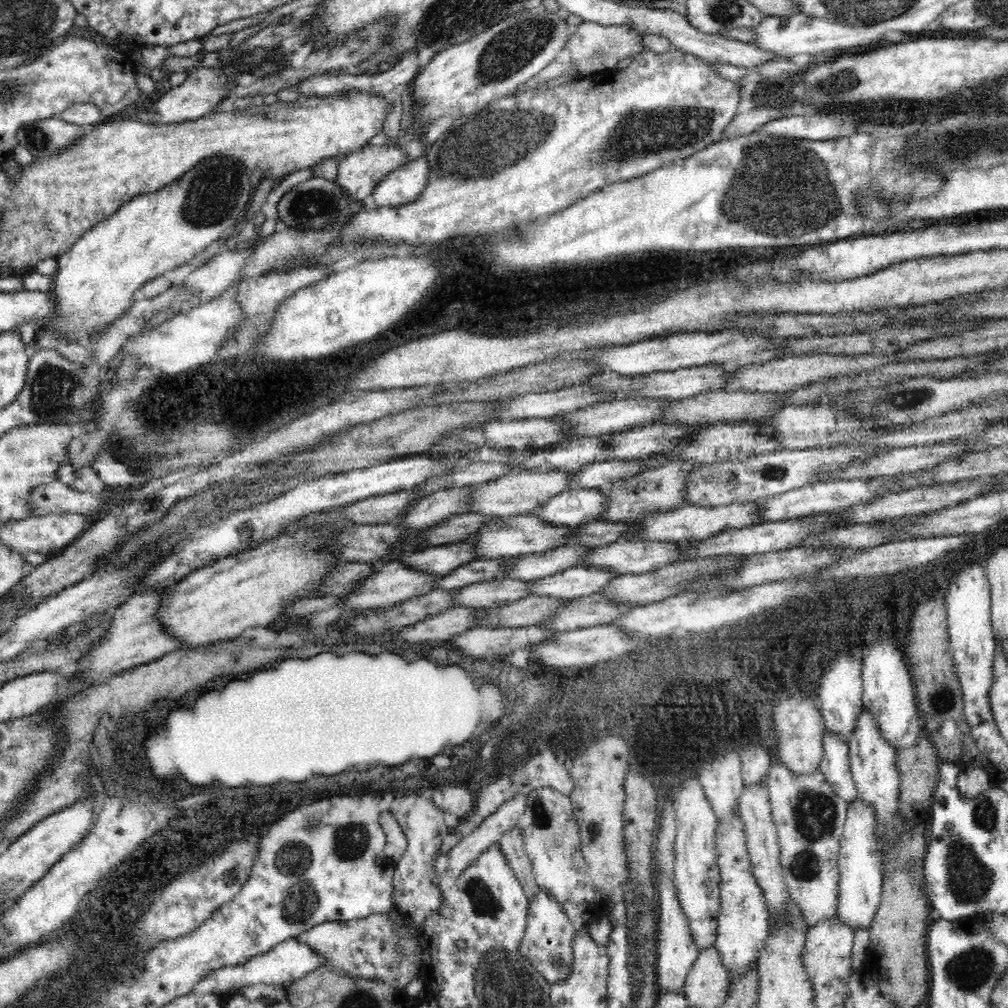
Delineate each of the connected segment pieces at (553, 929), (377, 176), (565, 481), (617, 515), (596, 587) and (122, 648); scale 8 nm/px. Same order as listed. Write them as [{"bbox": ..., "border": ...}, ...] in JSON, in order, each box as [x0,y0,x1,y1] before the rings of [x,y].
[{"bbox":[519,888,576,984],"border":[[[541,888],[536,896],[529,900],[527,923],[524,936],[520,941],[519,951],[530,960],[540,976],[550,984],[563,981],[572,968],[573,950],[571,946],[576,931],[572,921],[564,913],[562,905]]]},{"bbox":[334,143,412,200],"border":[[[381,143],[366,146],[360,151],[340,159],[337,177],[334,181],[347,192],[347,196],[352,200],[370,200],[373,188],[376,188],[376,185],[384,176],[394,171],[395,168],[403,167],[403,164],[412,160],[410,157],[407,159],[406,156],[404,149],[399,146],[392,147],[386,144],[382,145]]]},{"bbox":[469,470,571,517],"border":[[[559,470],[548,472],[512,471],[500,476],[500,478],[477,484],[469,496],[471,498],[471,510],[475,513],[498,517],[531,514],[531,510],[536,506],[548,502],[552,496],[561,490],[571,488],[569,486],[570,473]]]},{"bbox":[599,462,700,522],"border":[[[668,462],[664,465],[660,465],[659,467],[653,469],[646,469],[638,474],[616,480],[616,482],[612,482],[611,485],[606,488],[600,487],[599,492],[603,493],[603,497],[607,500],[607,509],[603,512],[601,516],[602,521],[606,522],[627,522],[627,520],[638,520],[650,513],[655,513],[656,511],[665,511],[668,509],[675,509],[678,507],[683,507],[688,503],[684,503],[682,498],[686,495],[684,489],[686,489],[686,475],[688,475],[688,471],[694,469],[694,467],[698,467],[700,463],[696,462]]]},{"bbox":[530,566,618,600],"border":[[[578,566],[554,576],[530,581],[530,591],[534,596],[555,596],[570,600],[598,593],[608,586],[609,580],[618,576],[618,573]]]},{"bbox":[74,588,181,685],"border":[[[168,588],[162,591],[142,591],[128,597],[123,605],[112,612],[110,627],[79,660],[80,663],[88,660],[88,666],[76,671],[74,675],[90,685],[90,682],[93,682],[99,676],[106,676],[104,672],[112,672],[118,675],[123,671],[148,664],[169,652],[180,649],[181,642],[174,640],[160,627],[158,610],[160,610],[161,598],[166,592],[168,592]]]}]

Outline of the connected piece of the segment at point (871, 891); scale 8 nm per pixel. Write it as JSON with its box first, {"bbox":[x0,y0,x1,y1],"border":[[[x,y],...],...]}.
{"bbox":[837,797,883,932],"border":[[[856,797],[848,803],[844,830],[840,837],[839,863],[839,897],[837,915],[854,932],[870,928],[882,896],[883,866],[878,854],[878,835],[876,835],[876,811],[872,805]]]}

